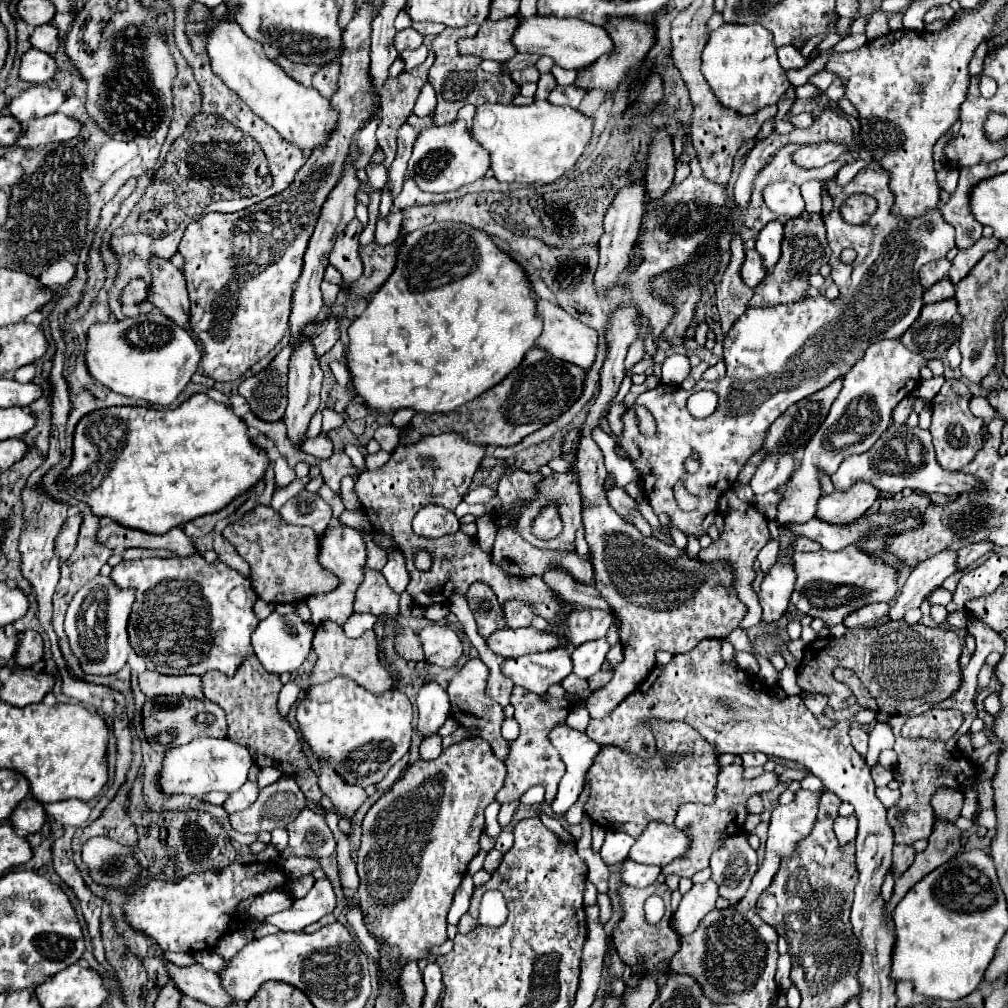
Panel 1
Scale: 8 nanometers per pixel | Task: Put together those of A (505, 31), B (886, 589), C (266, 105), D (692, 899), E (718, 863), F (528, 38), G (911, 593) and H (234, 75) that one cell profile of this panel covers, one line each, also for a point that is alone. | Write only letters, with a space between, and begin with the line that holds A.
A
B
C H
D
E
F
G

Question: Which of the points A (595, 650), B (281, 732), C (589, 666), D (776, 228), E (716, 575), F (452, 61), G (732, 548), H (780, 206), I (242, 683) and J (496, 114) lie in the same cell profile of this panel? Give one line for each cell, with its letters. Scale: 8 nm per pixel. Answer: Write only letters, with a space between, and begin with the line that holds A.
A C
B I
D
E
F
G
H
J

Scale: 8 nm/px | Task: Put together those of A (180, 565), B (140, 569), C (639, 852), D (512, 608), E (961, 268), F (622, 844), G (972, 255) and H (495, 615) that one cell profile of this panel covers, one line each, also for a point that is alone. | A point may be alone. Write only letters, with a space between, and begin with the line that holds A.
A B
C
D
E G
F
H

